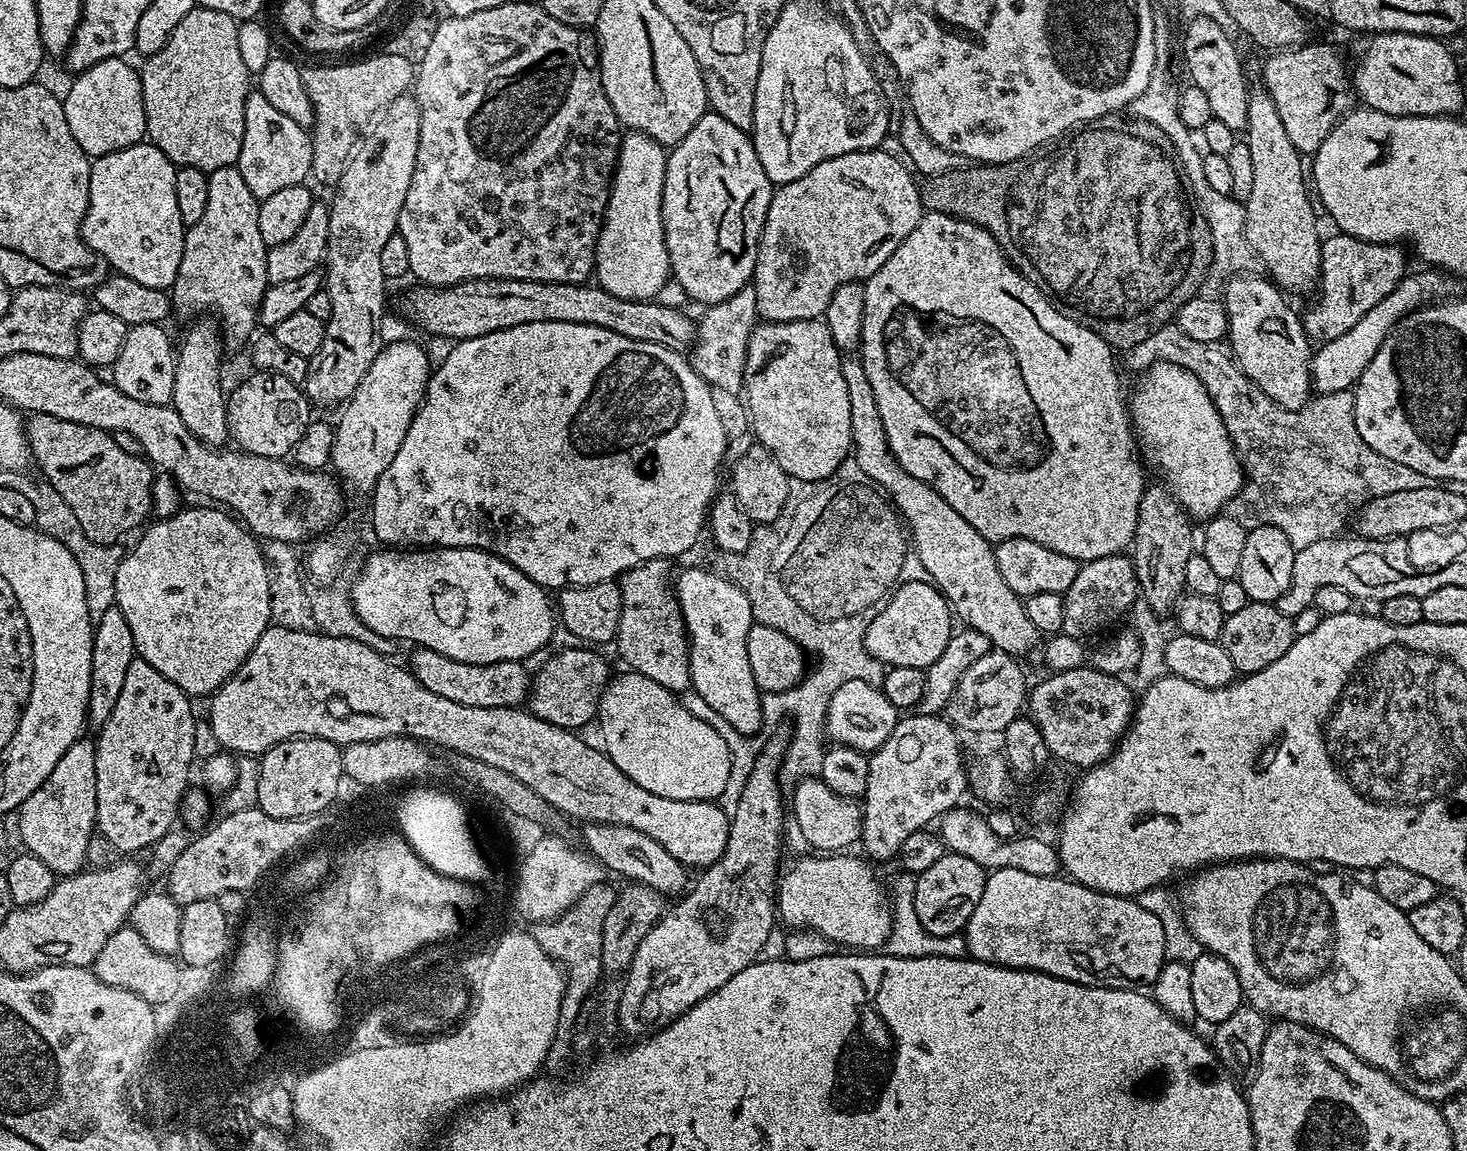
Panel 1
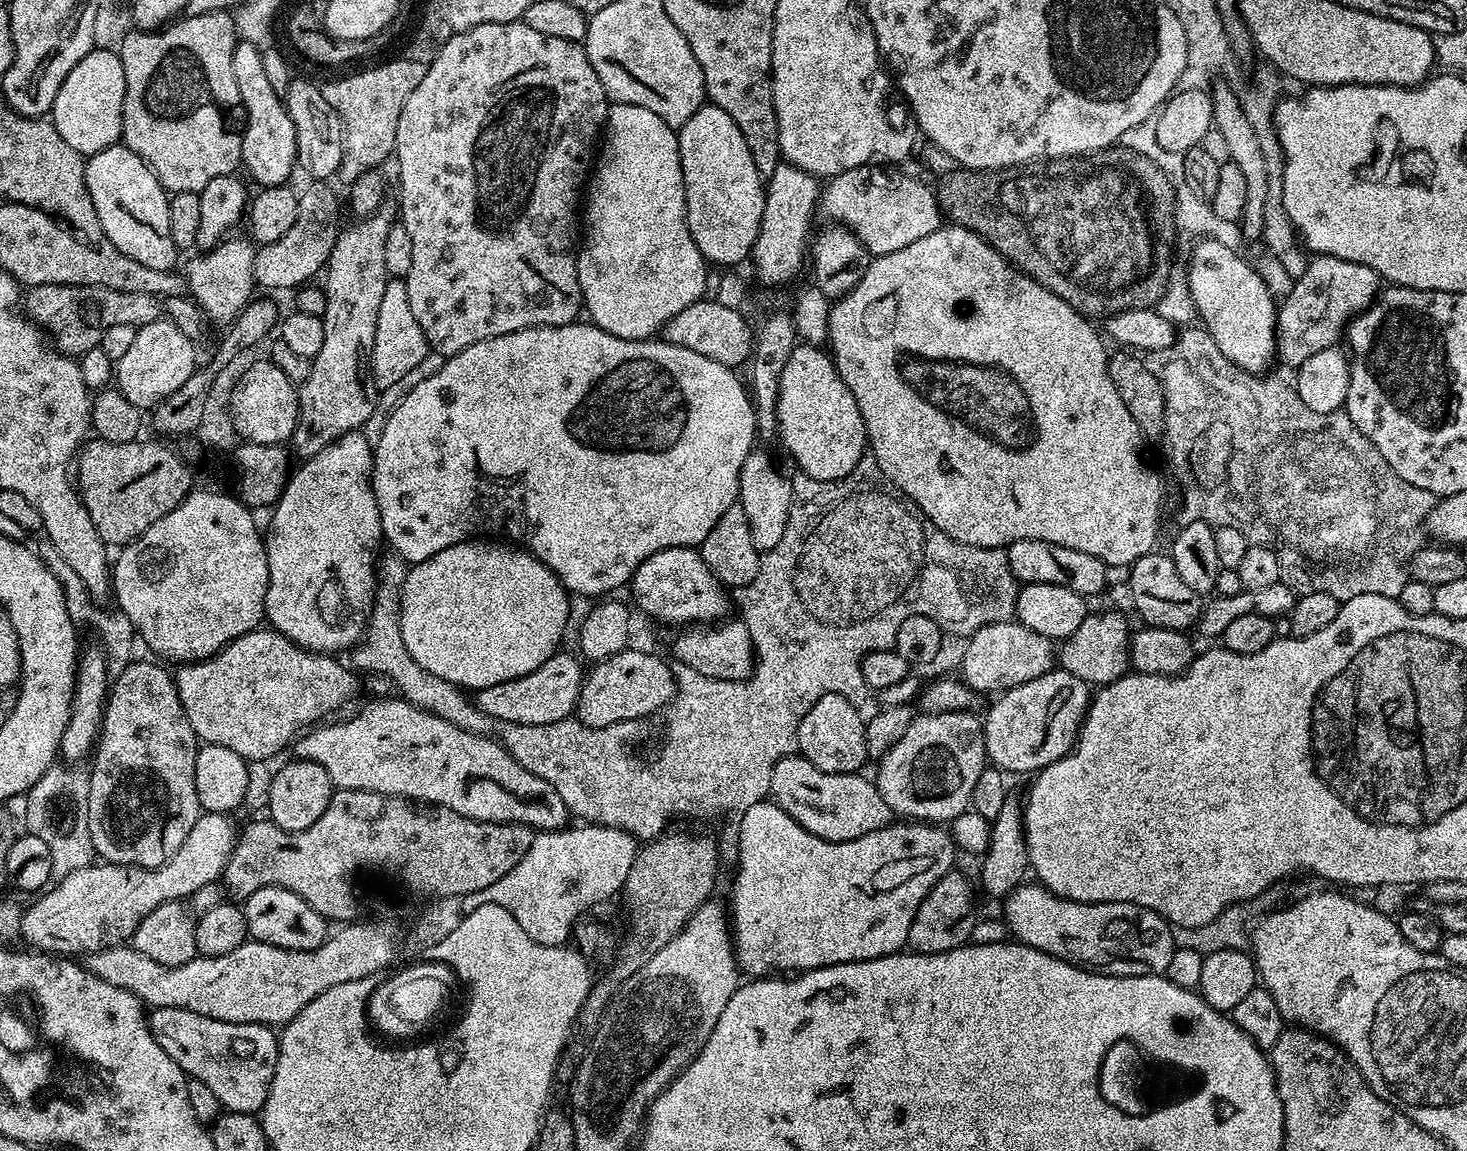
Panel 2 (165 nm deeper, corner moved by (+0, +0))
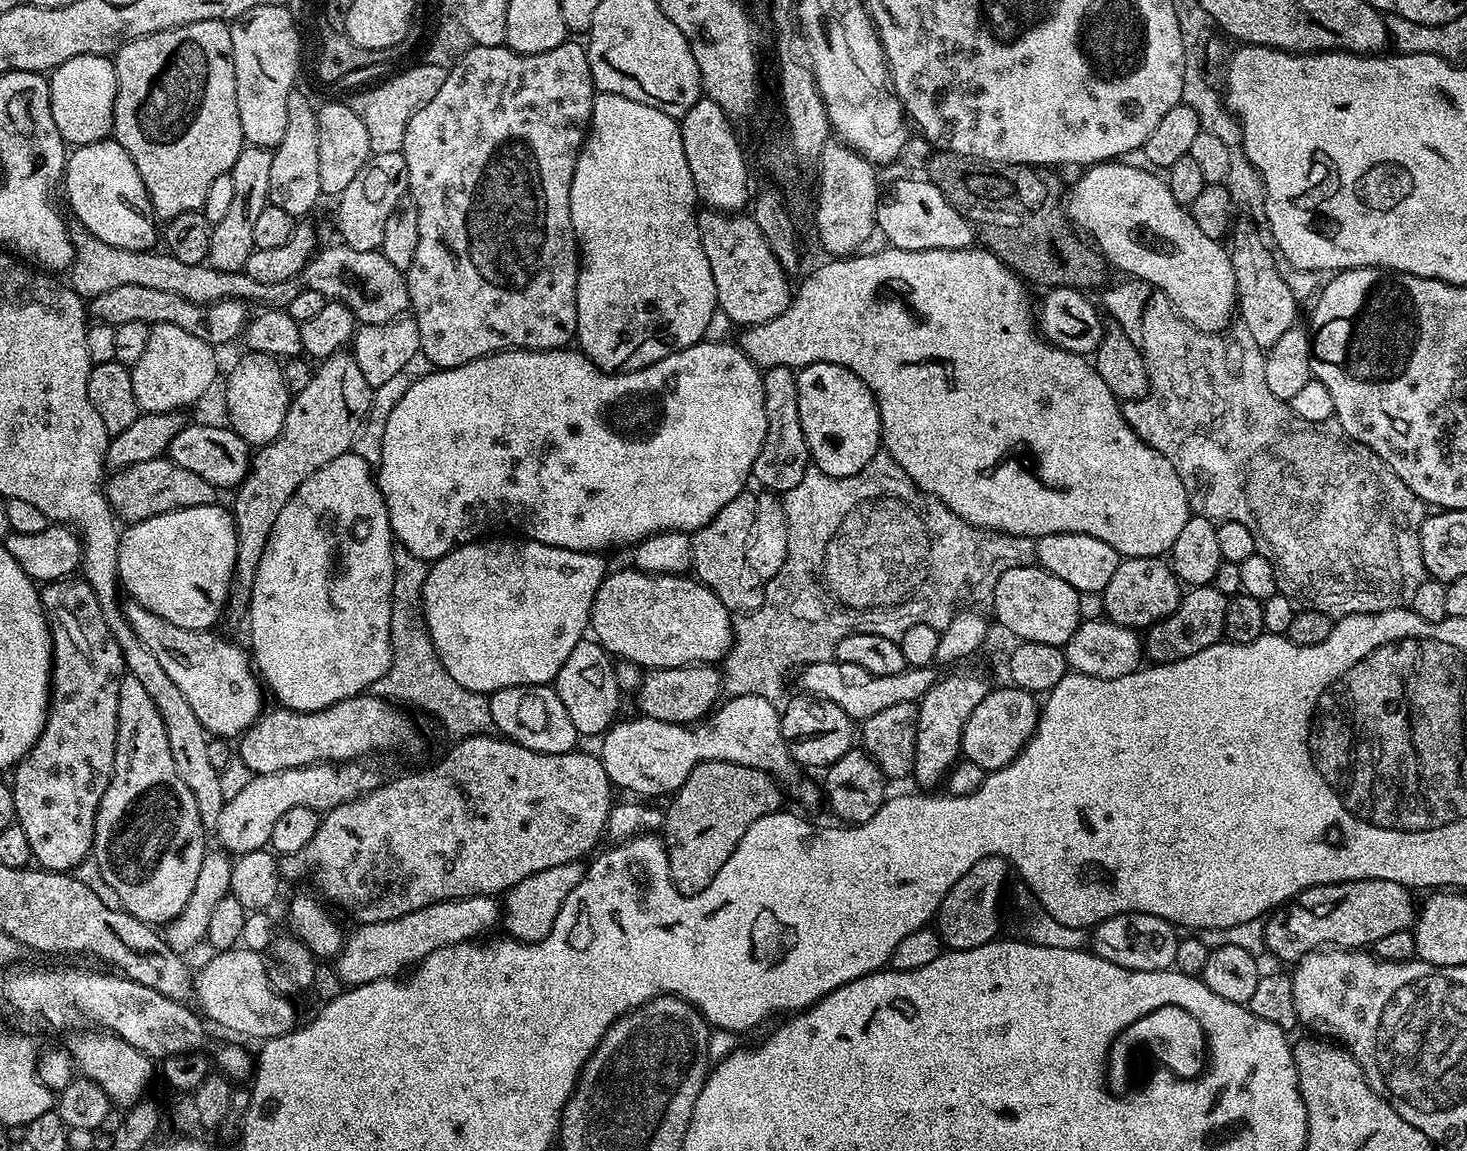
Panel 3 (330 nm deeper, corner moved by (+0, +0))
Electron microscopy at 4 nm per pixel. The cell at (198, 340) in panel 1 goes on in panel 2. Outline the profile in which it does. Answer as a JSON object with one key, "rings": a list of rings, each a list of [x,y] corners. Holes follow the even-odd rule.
{"rings":[[[232,234],[215,244],[213,248],[201,251],[185,268],[182,275],[186,281],[191,299],[204,312],[205,321],[227,326],[236,319],[241,310],[253,299],[252,288],[257,287],[254,278],[254,258],[257,245],[251,239],[243,240],[240,234]]]}

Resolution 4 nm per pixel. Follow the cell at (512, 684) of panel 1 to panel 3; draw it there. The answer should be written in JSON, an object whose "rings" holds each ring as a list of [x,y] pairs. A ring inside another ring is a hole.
{"rings":[[[583,638],[577,642],[566,662],[563,662],[558,670],[554,689],[562,700],[562,705],[566,706],[566,711],[581,737],[599,737],[607,732],[617,719],[616,711],[620,708],[622,693],[618,686],[616,666],[613,657],[595,639]]]}

